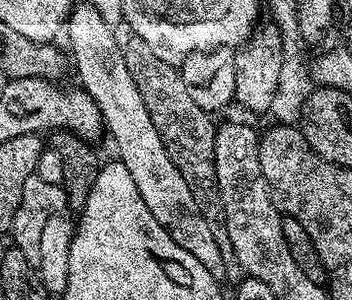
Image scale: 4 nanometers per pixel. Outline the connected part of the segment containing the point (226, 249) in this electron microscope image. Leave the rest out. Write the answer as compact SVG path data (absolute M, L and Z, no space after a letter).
M132 36L130 40L131 42L126 42L123 51L125 63L133 75L133 83L137 83L137 91L141 91L141 99L145 99L145 107L149 107L149 119L153 119L153 127L157 127L157 131L169 151L169 159L173 159L177 171L181 171L181 175L185 175L185 183L189 183L189 187L193 191L193 199L197 203L199 213L205 219L205 223L209 223L209 231L213 231L213 239L217 239L217 247L221 251L224 266L235 267L237 266L237 255L233 243L229 239L229 231L223 226L225 211L219 198L219 188L215 185L216 122L211 122L214 121L212 114L197 107L197 103L193 103L193 99L185 87L185 79L181 79L176 66L157 59L157 55L153 55L153 51L149 51L149 47L140 37Z

